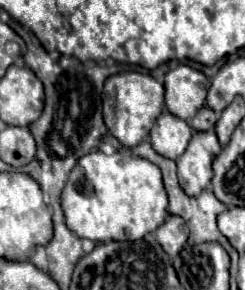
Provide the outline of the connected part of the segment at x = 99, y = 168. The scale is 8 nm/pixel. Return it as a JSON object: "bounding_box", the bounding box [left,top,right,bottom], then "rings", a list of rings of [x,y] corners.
{"bounding_box":[62,151,168,241],"rings":[[[102,151],[80,157],[62,191],[62,209],[66,225],[78,237],[104,241],[134,241],[160,227],[168,215],[168,197],[162,175],[156,165],[142,157],[122,153],[106,155]]]}

